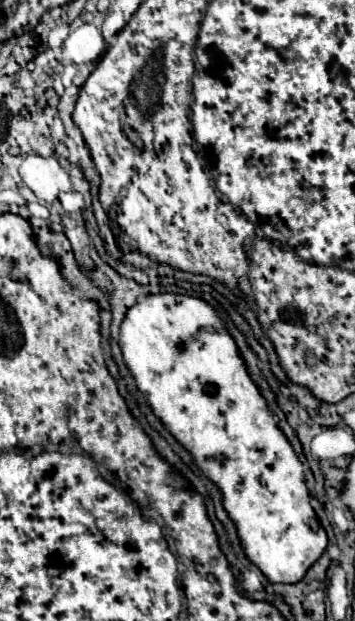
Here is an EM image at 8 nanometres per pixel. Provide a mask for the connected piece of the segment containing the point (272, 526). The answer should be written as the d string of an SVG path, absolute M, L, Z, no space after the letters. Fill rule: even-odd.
M146 295L130 307L122 321L120 349L156 417L162 419L166 429L192 453L196 465L220 487L224 509L236 523L248 559L272 583L298 583L324 553L328 537L310 505L302 463L248 375L246 363L218 311L204 299L190 295Z

